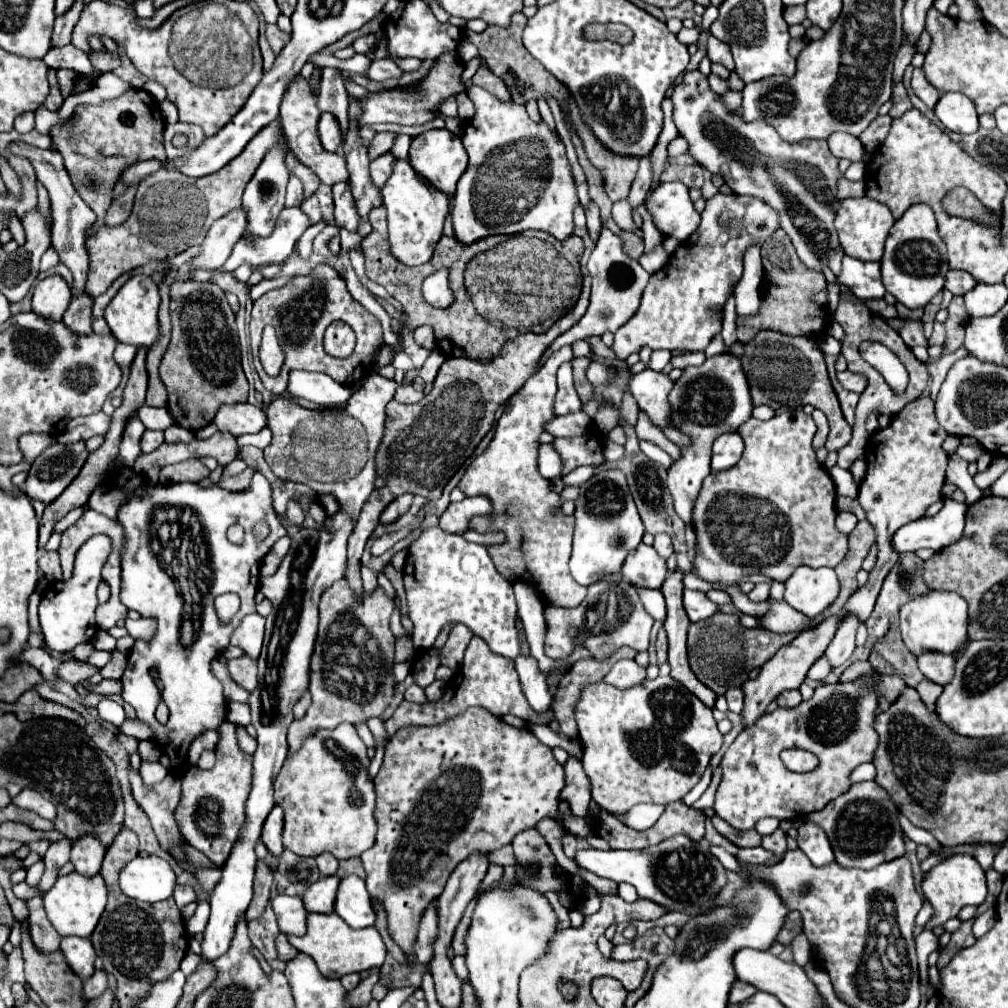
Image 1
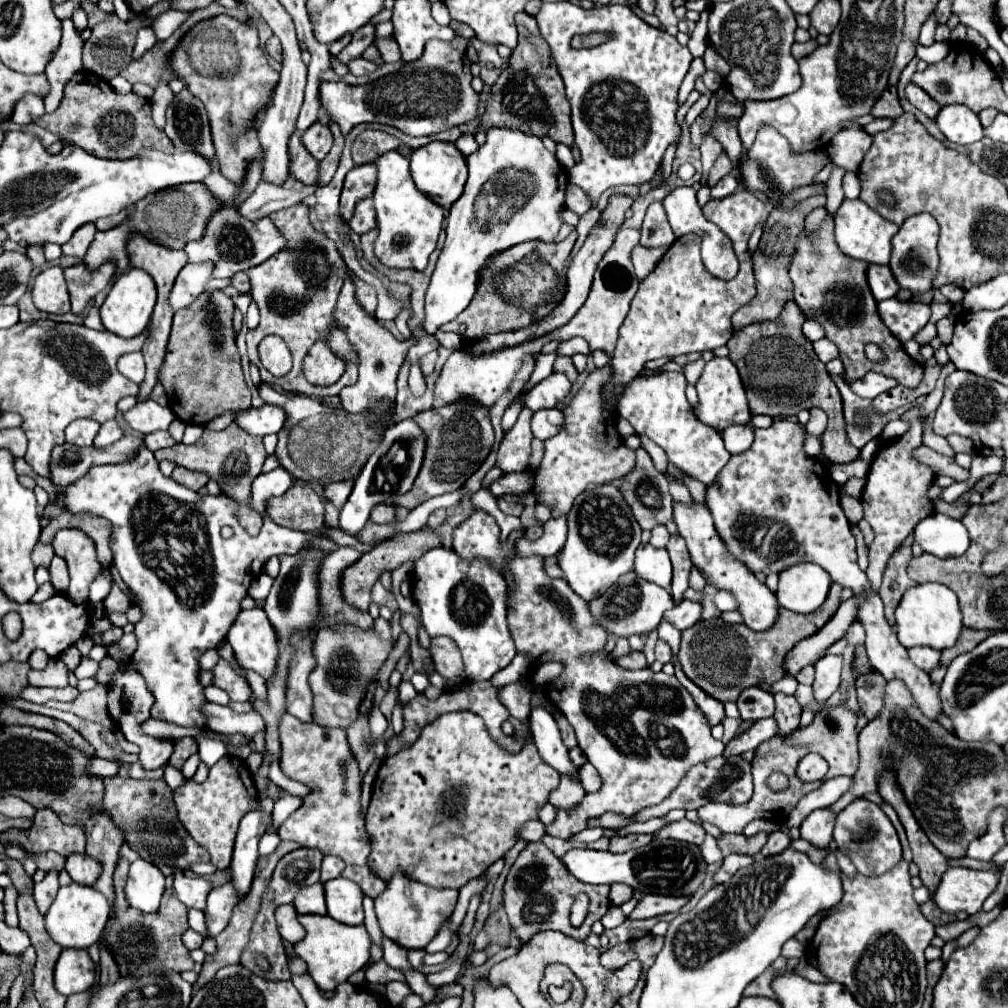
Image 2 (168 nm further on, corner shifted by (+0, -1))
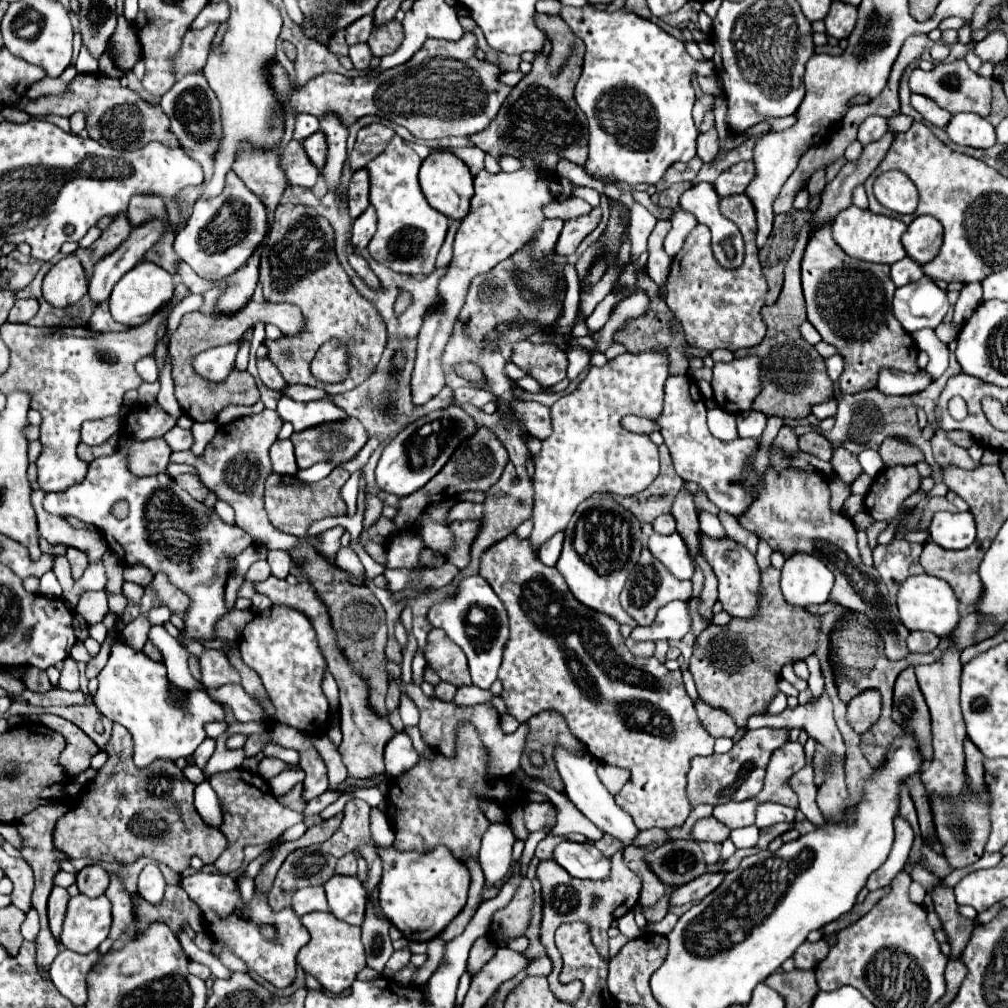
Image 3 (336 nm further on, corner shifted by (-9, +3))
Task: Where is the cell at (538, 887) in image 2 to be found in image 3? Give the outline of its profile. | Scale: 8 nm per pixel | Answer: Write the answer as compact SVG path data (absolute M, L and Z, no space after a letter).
M622 850L616 852L611 857L611 873L609 879L605 881L589 881L589 879L575 879L571 877L563 867L559 867L557 863L549 861L541 861L539 869L537 869L537 879L541 881L541 889L543 889L543 923L541 923L541 943L545 945L551 961L553 961L553 971L549 975L549 987L553 989L553 993L565 1001L565 1003L573 1003L579 999L583 983L580 980L571 981L571 983L561 983L559 981L559 973L563 967L563 959L561 953L555 947L555 931L561 923L569 923L569 921L585 921L591 925L591 937L593 937L593 945L597 947L597 951L601 953L601 957L605 961L609 961L609 935L607 929L611 927L611 923L619 917L623 917L625 913L629 913L637 903L639 903L639 893L641 893L641 879L625 865L623 861Z

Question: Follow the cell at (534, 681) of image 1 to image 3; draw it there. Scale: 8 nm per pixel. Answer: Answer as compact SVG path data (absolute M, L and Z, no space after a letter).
M557 747L555 751L555 761L557 761L557 769L559 769L559 775L565 783L565 795L575 803L575 807L591 821L595 823L603 833L615 837L617 841L623 843L623 847L629 847L629 845L635 845L635 837L639 835L639 829L635 827L633 819L627 815L627 811L623 811L621 807L617 807L615 803L615 797L603 787L603 783L599 781L595 769L599 765L597 759L593 759L591 755L585 755L585 757L575 757L573 753Z

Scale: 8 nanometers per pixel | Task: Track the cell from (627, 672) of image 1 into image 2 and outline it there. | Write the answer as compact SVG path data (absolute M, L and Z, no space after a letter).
M632 651L630 655L620 657L620 659L616 661L616 665L618 665L618 667L624 667L624 669L628 669L628 671L636 671L636 669L642 669L644 665L648 665L648 663L646 663L646 659L644 659L644 653Z

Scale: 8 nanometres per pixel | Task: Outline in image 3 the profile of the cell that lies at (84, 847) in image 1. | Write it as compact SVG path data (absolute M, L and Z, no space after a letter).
M89 865L77 873L77 887L87 897L99 897L109 885L109 875L99 865Z

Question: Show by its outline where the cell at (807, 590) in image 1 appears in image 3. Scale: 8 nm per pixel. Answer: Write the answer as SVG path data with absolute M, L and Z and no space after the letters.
M797 553L785 559L781 569L781 591L787 603L805 607L825 603L833 587L833 573L821 559Z

